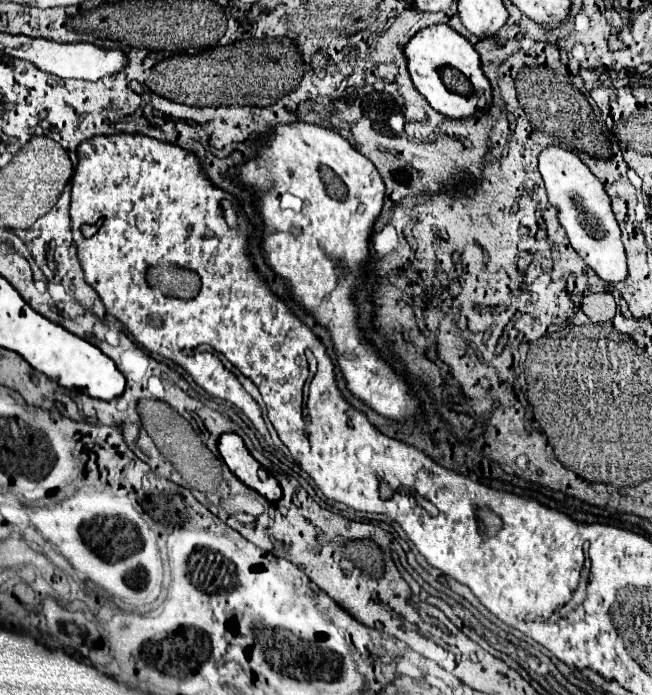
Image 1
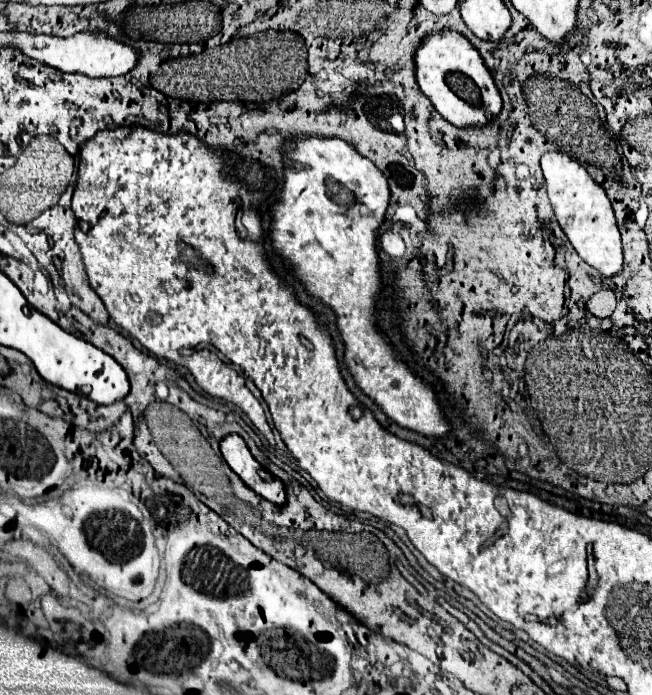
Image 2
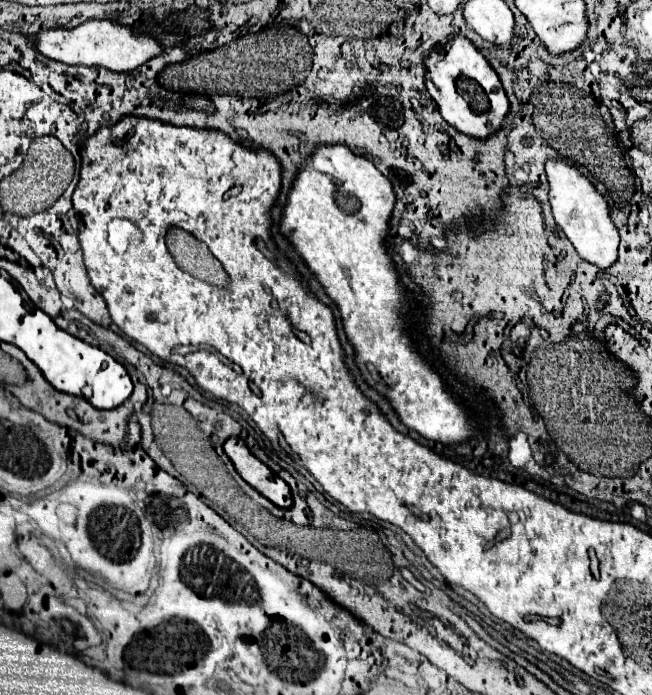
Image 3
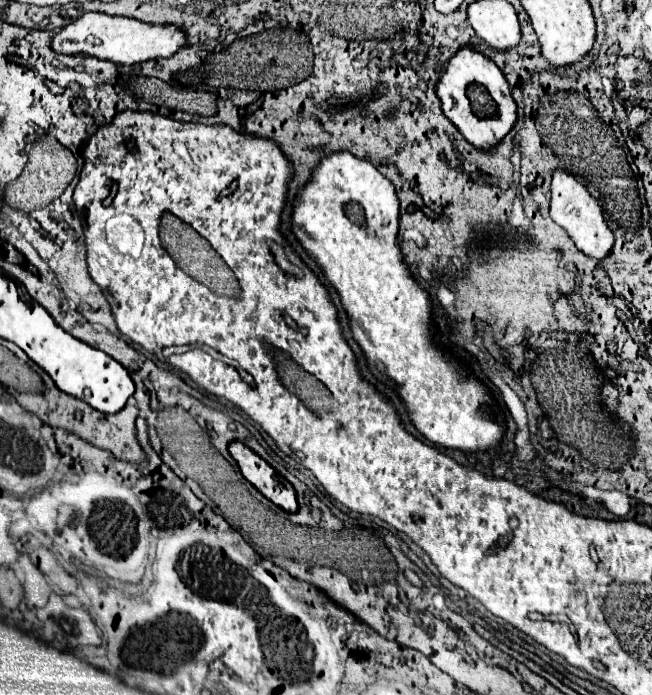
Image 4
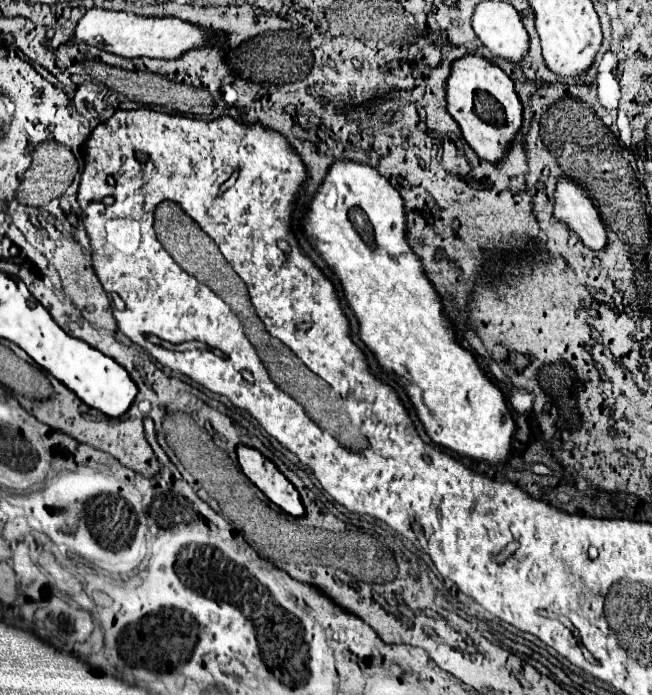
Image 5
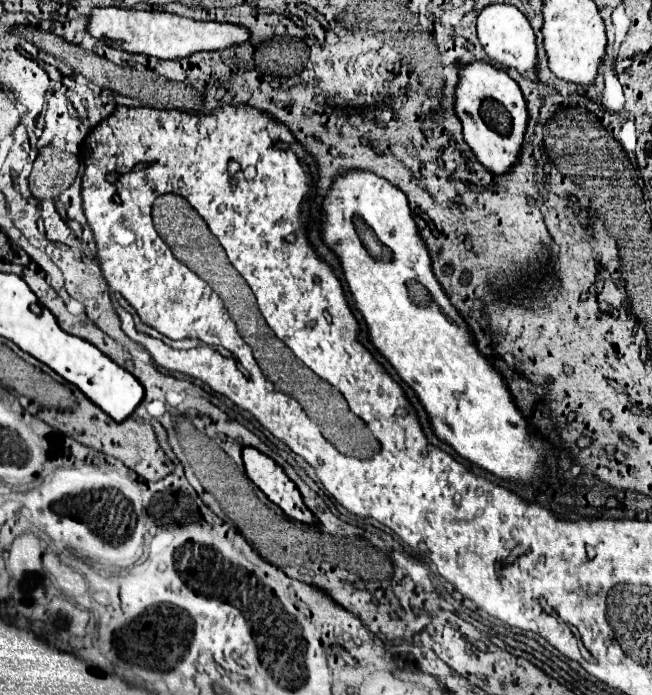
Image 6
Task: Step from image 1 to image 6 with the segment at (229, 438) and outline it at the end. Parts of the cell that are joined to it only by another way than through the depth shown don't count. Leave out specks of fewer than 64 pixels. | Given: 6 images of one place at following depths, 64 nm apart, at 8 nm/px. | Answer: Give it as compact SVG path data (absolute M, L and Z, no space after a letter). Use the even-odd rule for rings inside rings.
M242 448L242 462L248 478L290 518L304 524L316 524L316 518L302 502L298 488L272 458L254 448Z

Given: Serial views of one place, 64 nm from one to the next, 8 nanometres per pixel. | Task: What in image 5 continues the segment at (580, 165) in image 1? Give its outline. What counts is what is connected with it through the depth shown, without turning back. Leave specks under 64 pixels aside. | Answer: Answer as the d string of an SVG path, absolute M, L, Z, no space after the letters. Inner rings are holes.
M558 178L554 190L554 218L566 224L590 250L602 250L608 242L606 226L594 202L570 178Z

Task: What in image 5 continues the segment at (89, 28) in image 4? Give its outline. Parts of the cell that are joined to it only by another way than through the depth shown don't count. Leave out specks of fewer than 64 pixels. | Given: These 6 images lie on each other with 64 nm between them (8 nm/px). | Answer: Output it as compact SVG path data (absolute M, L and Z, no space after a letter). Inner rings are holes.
M102 8L88 10L76 24L72 32L74 44L96 46L104 52L122 56L122 58L180 58L184 52L206 46L212 40L220 38L220 34L210 34L190 22L178 18L146 18L134 16L132 12L112 12Z

